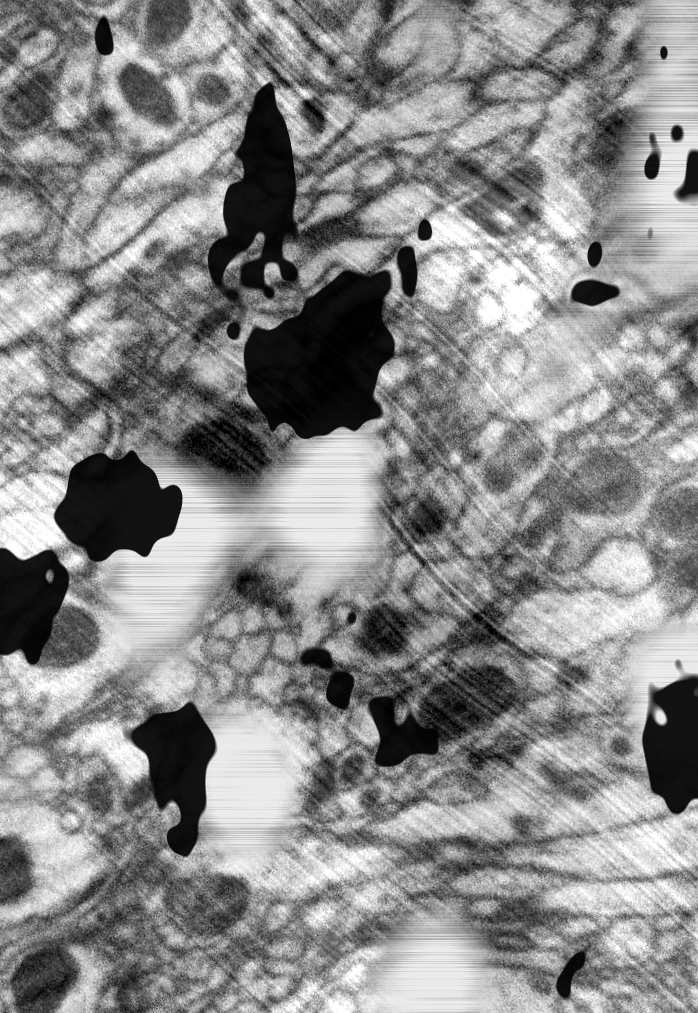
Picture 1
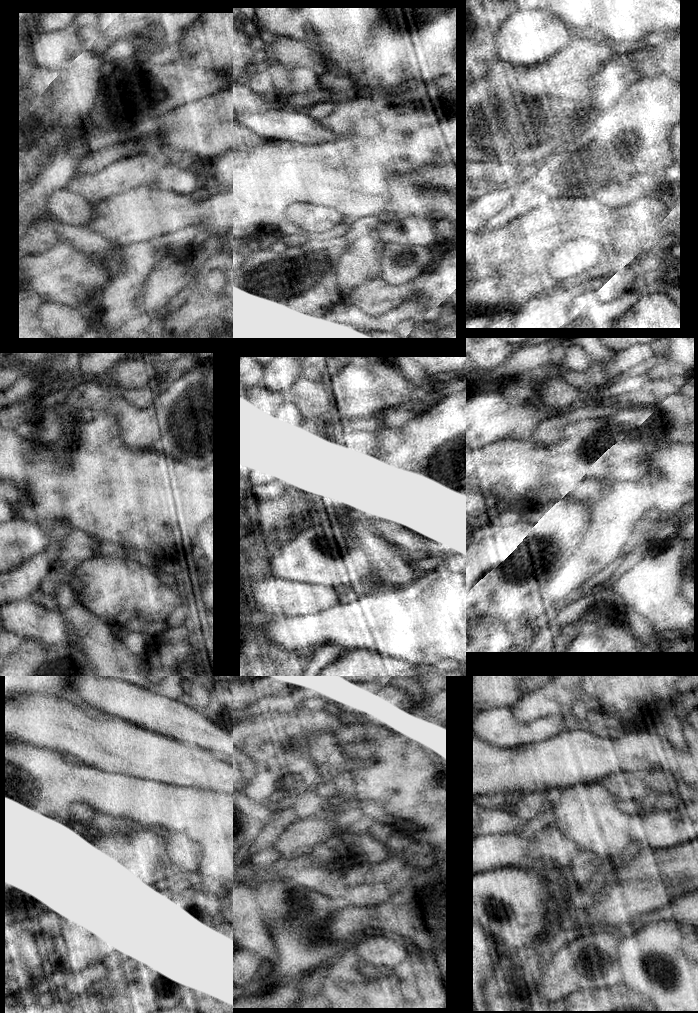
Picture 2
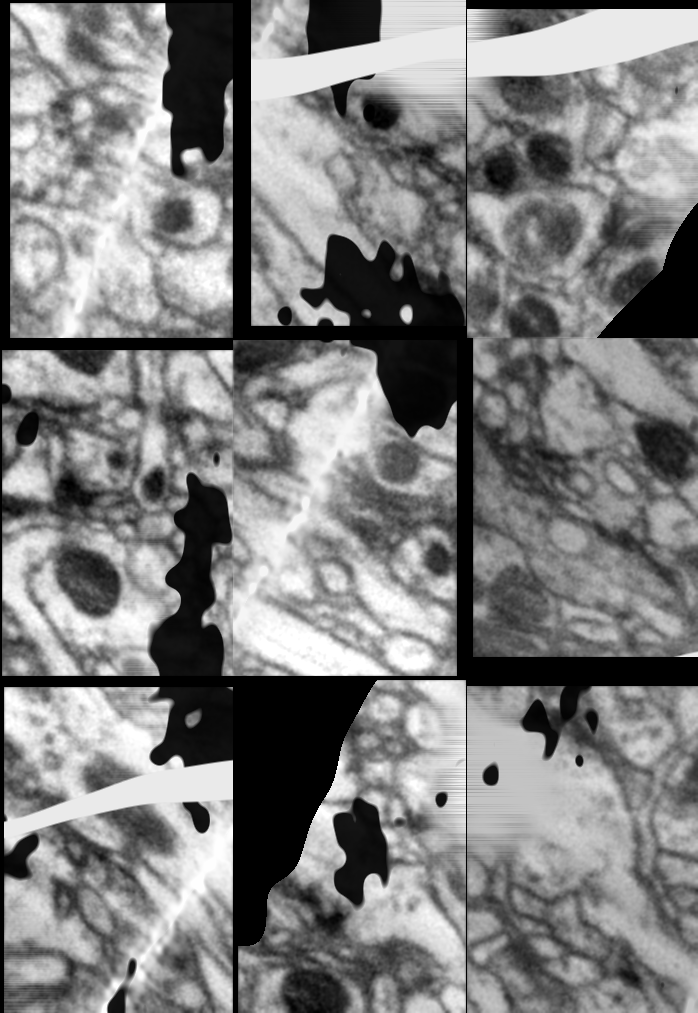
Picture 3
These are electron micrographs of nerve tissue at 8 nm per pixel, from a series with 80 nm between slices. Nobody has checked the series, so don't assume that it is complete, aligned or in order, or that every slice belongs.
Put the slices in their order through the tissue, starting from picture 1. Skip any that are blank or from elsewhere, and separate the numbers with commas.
1, 2, 3

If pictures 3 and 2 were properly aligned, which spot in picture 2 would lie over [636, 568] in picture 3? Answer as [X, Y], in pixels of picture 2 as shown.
[492, 293]

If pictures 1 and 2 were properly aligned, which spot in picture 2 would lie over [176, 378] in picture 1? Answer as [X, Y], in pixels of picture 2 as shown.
[8, 376]

